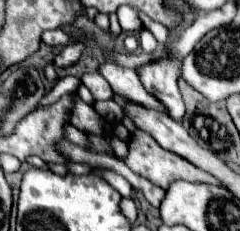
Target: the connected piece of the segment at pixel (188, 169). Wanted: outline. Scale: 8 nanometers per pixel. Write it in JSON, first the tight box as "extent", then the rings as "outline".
{"extent":[126,132,222,190],"outline":[[[142,132],[132,136],[130,154],[126,158],[126,164],[130,170],[152,180],[154,184],[162,186],[164,190],[174,180],[206,182],[206,184],[222,186],[222,182],[218,182],[210,172],[194,166],[192,162],[186,162],[186,158],[182,158],[170,150],[162,150],[162,146],[158,146],[158,142],[154,142],[154,138],[150,138],[150,134],[142,134]]]}

